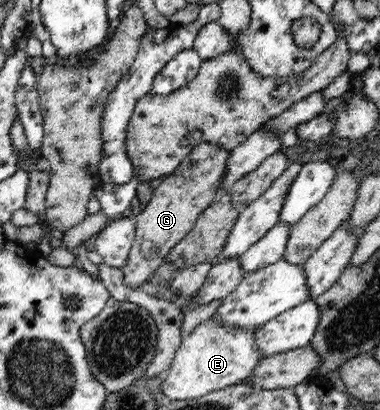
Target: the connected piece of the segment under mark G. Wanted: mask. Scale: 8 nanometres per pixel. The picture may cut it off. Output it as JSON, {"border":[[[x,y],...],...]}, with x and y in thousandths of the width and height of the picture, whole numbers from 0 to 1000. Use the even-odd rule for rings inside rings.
{"border":[[[563,351],[518,354],[450,424],[429,434],[403,466],[397,488],[371,520],[353,529],[355,583],[326,637],[329,646],[316,654],[329,700],[368,707],[389,690],[397,673],[432,644],[450,607],[505,561],[526,520],[561,498],[558,480],[579,456],[600,378],[600,366]]]}

